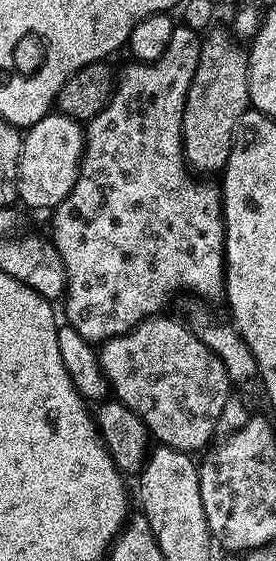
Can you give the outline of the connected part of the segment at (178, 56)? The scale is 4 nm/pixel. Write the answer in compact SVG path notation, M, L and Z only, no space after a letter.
M178 23L172 31L172 39L168 47L164 48L163 55L150 64L131 63L123 73L119 72L116 77L114 93L110 102L92 120L85 122L84 132L86 135L86 150L82 152L82 162L78 168L78 178L68 191L66 198L52 210L54 217L50 221L49 236L54 242L56 251L64 263L66 272L66 301L65 324L70 325L86 341L101 343L109 337L115 337L121 333L127 333L132 327L146 320L147 317L157 317L163 312L166 304L173 302L176 295L185 291L187 294L203 299L221 298L224 293L224 270L226 268L226 228L222 218L222 194L219 186L214 185L213 180L199 179L186 164L186 157L182 153L182 116L184 115L184 103L188 95L188 87L192 75L196 75L196 63L200 63L200 51L202 50L202 37L199 30L190 29L188 26Z

